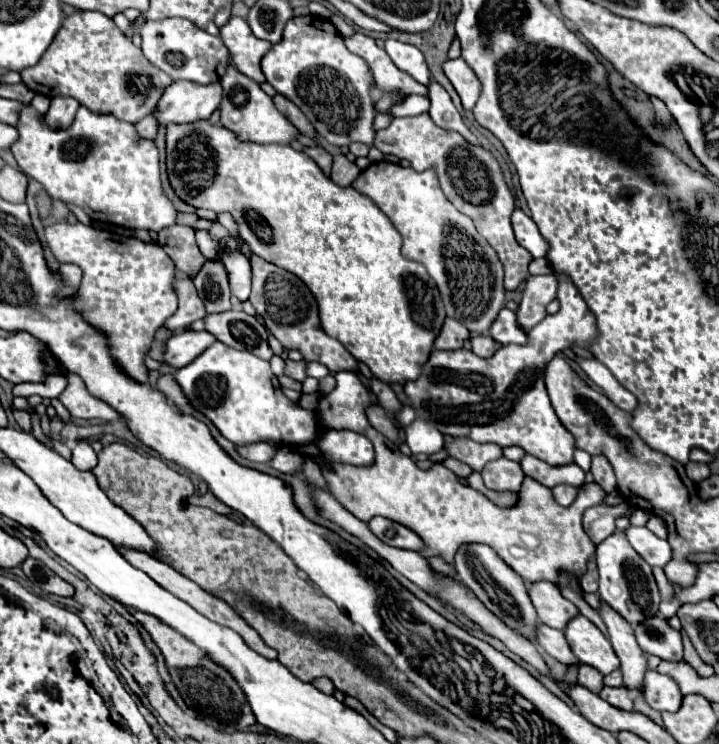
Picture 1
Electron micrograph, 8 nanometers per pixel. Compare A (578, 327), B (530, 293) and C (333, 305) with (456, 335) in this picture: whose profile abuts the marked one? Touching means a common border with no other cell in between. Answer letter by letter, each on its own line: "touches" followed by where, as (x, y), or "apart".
A: touches (448, 349)
B: apart
C: touches (438, 333)

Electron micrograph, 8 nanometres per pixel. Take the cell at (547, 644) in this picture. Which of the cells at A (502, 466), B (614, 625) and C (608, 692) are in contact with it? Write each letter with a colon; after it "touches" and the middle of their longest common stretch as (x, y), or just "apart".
A: apart
B: apart
C: apart

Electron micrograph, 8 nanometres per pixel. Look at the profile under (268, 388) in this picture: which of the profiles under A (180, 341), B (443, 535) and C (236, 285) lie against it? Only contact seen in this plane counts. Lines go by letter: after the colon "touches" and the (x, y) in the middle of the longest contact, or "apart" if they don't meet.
A: touches (198, 355)
B: touches (318, 421)
C: apart

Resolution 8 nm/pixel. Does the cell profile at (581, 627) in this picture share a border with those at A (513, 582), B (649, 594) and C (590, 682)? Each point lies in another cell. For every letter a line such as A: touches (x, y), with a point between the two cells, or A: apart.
A: apart
B: apart
C: touches (593, 667)

